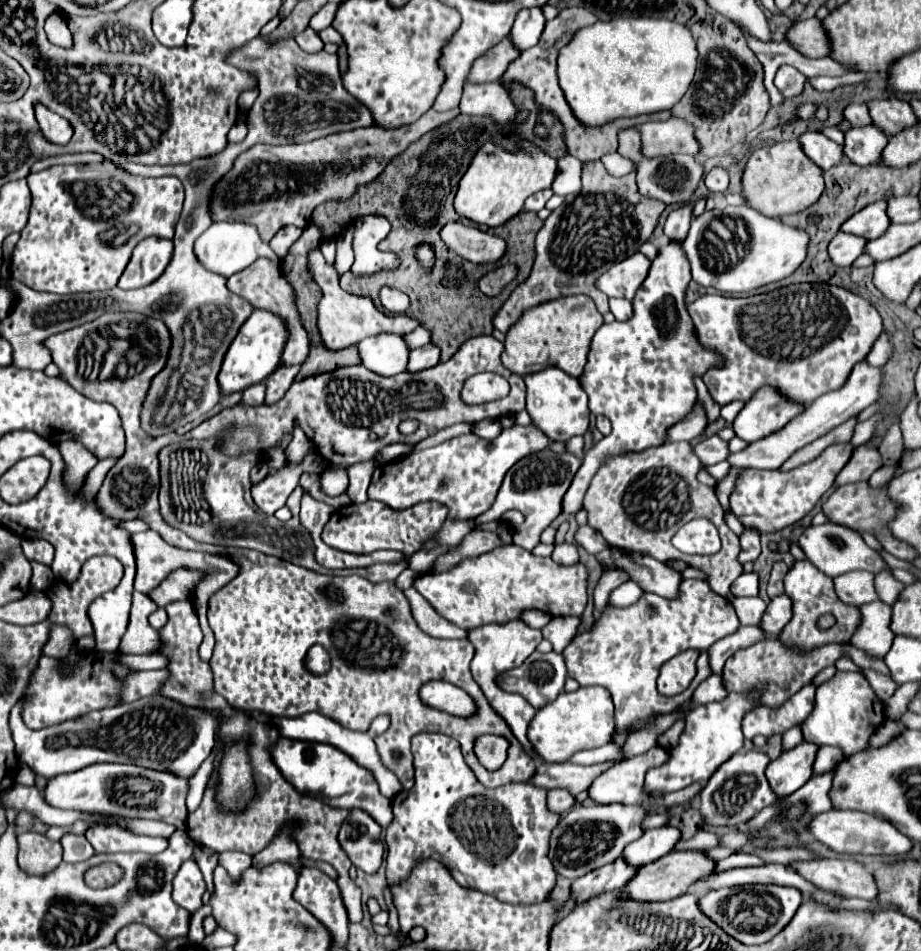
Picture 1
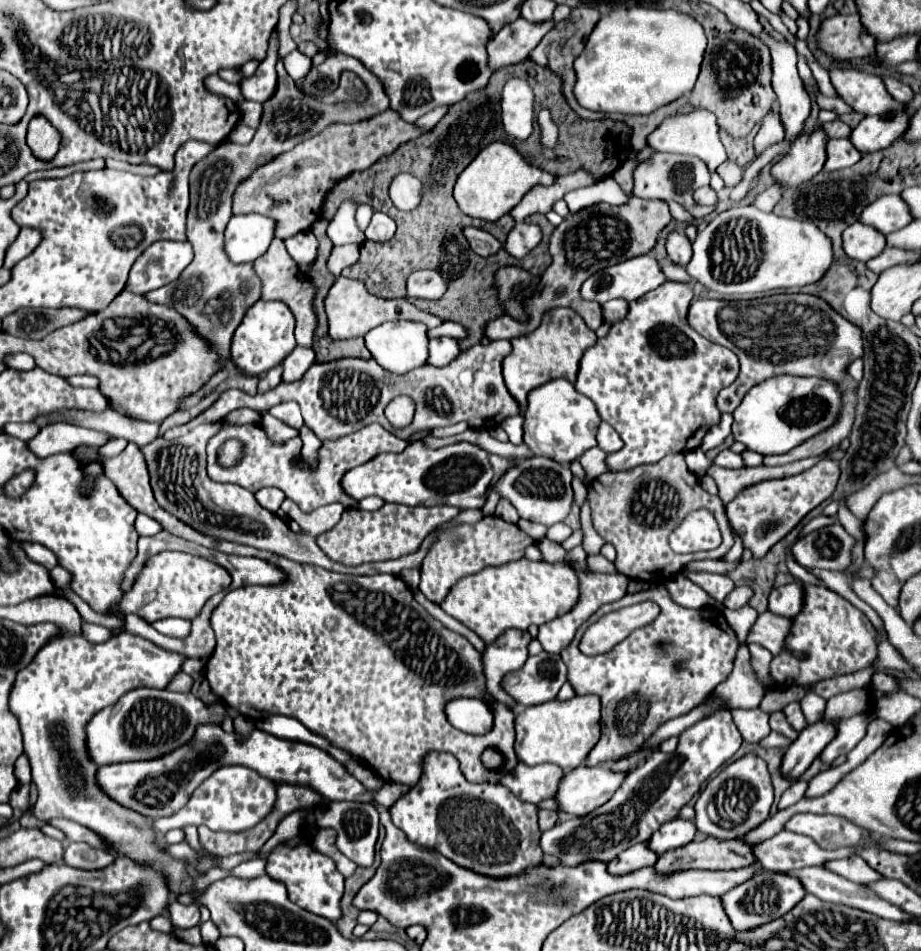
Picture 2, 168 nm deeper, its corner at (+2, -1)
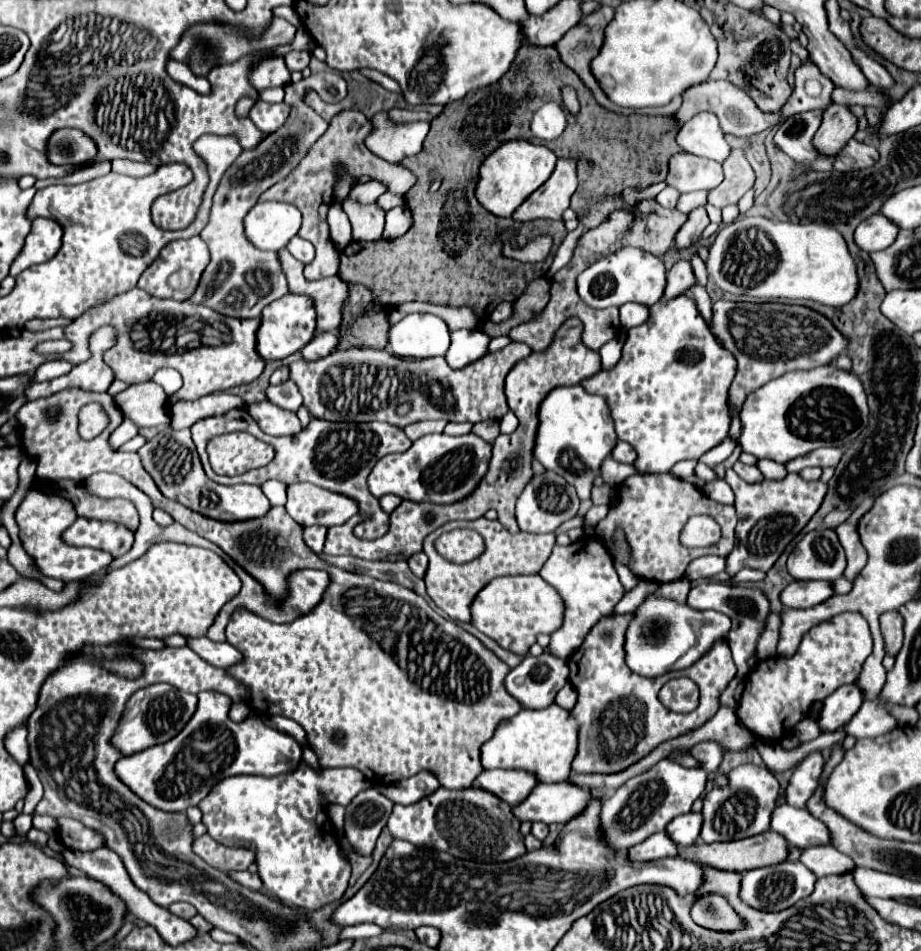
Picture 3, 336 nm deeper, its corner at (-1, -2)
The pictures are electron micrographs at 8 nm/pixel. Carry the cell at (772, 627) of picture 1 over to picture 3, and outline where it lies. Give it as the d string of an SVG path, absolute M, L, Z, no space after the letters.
M793 581L783 589L781 601L785 607L809 609L831 599L833 595L835 591L829 581Z

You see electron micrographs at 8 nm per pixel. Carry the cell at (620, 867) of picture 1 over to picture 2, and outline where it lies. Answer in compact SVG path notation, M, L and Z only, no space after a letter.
M642 842L628 848L624 854L616 856L616 860L608 862L608 872L612 872L612 876L626 876L628 872L636 872L636 868L654 866L656 860L658 856L648 850L646 842Z

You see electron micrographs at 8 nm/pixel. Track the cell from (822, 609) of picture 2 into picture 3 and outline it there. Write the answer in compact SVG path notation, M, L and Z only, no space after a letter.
M859 613L837 615L805 633L799 649L787 659L757 661L745 679L735 715L759 739L781 741L799 721L803 721L813 703L823 701L837 687L857 681L863 661L871 655L873 643L867 621Z

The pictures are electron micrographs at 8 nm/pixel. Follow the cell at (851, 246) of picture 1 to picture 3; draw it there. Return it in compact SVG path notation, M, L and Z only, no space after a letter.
M875 213L857 227L855 241L863 251L873 253L873 251L887 249L895 241L897 233L899 227L891 219L883 217L881 213Z

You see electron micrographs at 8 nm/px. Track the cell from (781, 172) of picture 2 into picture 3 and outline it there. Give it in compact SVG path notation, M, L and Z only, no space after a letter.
M829 105L823 113L823 123L813 139L815 147L823 155L837 155L841 147L857 133L859 119L847 105Z

